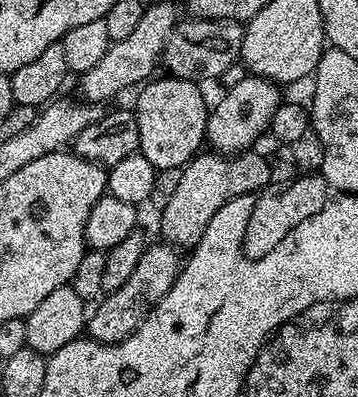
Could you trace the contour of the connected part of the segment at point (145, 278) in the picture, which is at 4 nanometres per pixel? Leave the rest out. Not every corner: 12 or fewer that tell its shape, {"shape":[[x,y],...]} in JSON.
{"shape":[[149,244],[118,291],[87,314],[86,333],[125,341],[174,287],[181,254]]}

